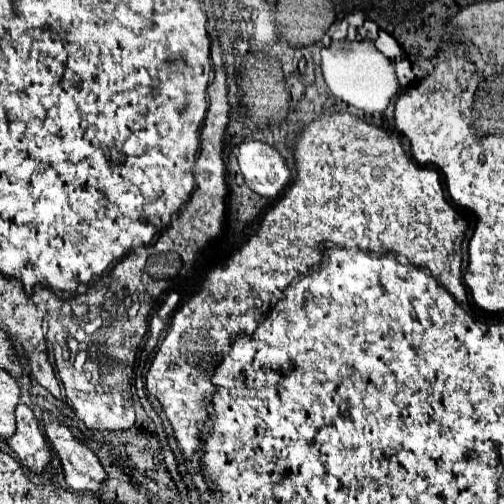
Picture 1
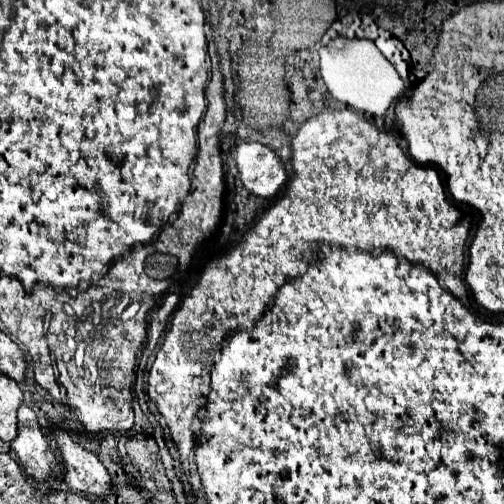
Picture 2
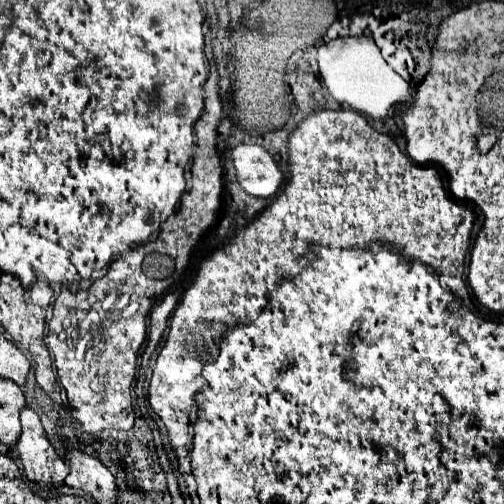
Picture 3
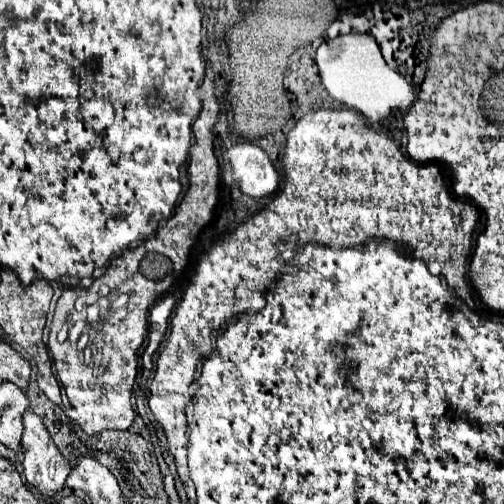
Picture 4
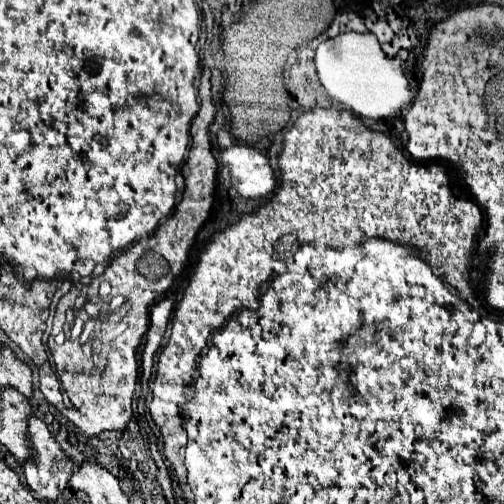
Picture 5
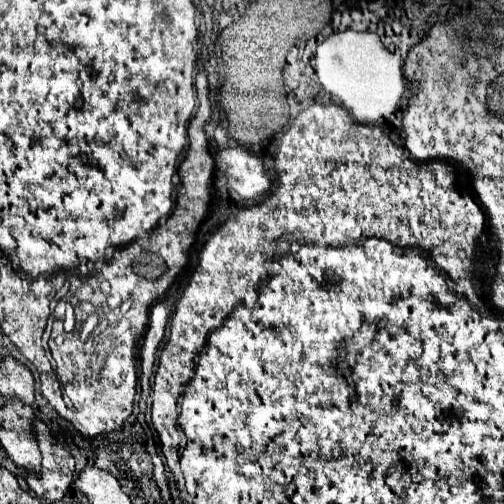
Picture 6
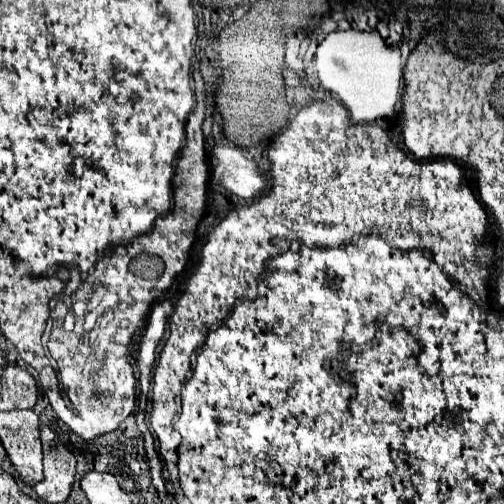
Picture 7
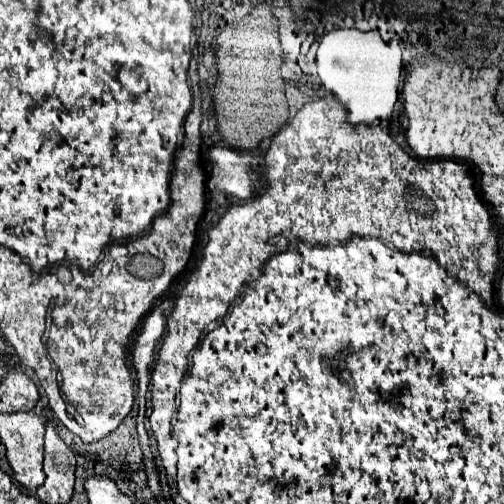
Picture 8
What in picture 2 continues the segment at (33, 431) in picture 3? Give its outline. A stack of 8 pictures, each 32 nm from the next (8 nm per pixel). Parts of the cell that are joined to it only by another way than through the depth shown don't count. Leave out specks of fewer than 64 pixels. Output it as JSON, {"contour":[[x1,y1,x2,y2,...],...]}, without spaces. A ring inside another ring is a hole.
{"contour":[[24,404,18,410,20,432,12,440,12,450,24,466,24,472,34,480,46,480,48,476,64,478,64,464,56,458,52,446,48,444,38,416]]}

